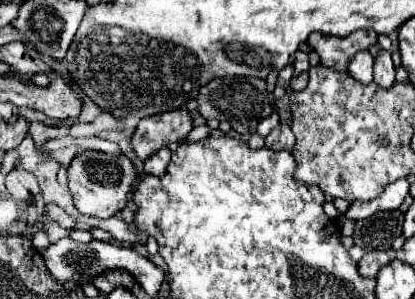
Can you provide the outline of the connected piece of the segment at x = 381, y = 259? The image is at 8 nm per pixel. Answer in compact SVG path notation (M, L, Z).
M385 250L385 252L369 252L359 262L359 274L365 276L365 278L375 278L377 272L383 266L387 266L391 260L393 260L393 254L389 254L389 250Z

